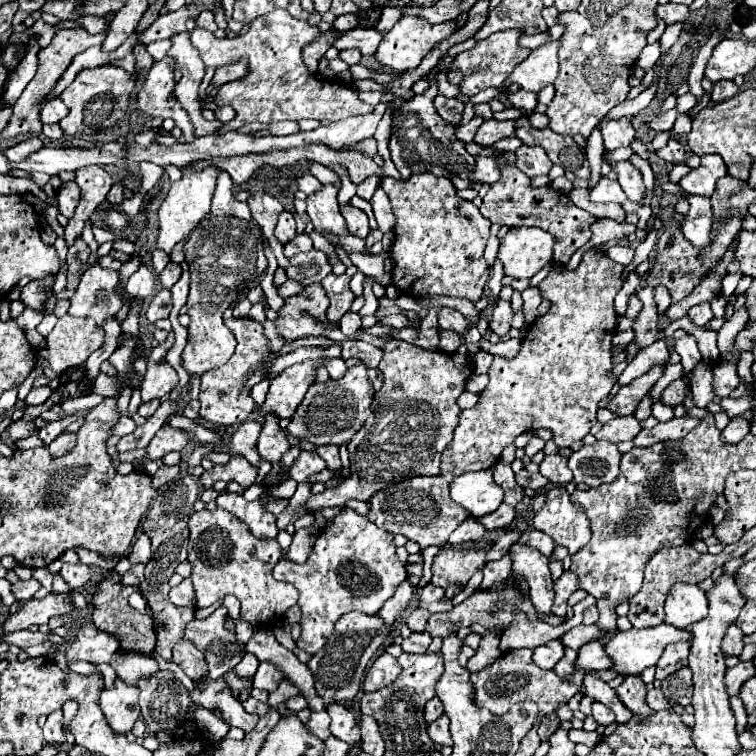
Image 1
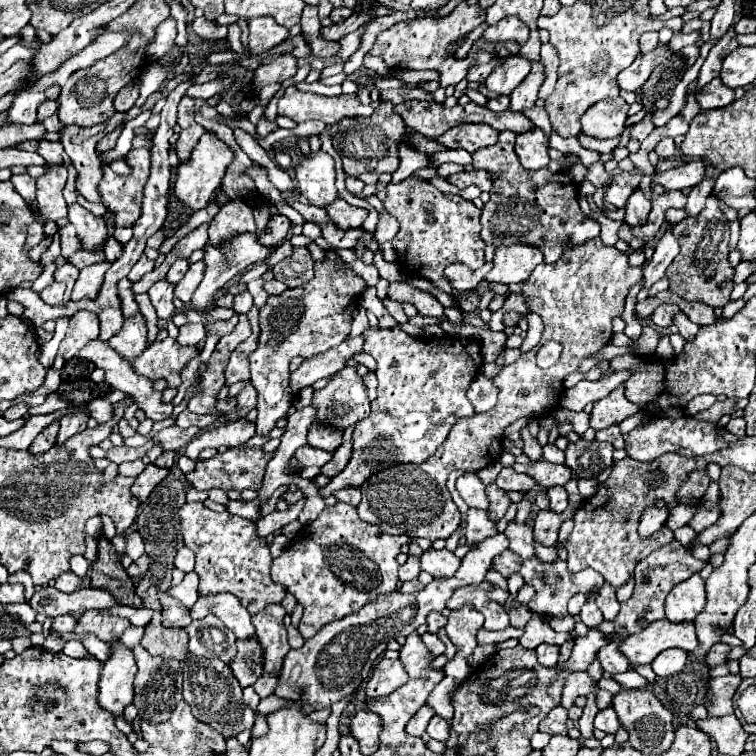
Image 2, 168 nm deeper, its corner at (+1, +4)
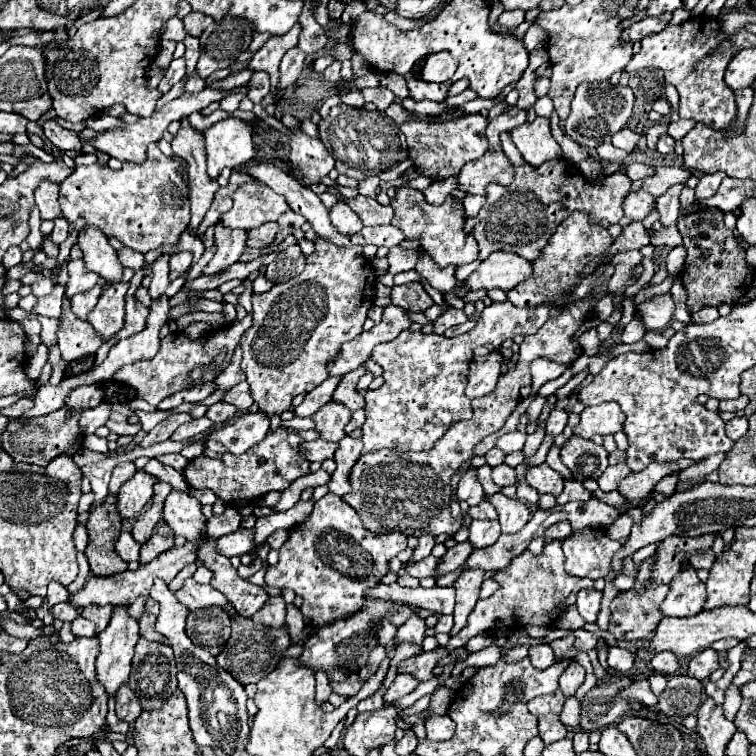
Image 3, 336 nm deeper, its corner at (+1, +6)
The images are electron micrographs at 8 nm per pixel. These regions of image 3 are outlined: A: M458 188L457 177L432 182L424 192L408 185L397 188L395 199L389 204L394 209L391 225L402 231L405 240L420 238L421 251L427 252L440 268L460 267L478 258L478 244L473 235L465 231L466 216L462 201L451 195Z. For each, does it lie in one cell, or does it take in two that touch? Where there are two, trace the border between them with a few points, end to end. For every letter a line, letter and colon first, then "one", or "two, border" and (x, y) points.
A: two, border (423, 192), (425, 200), (428, 203), (435, 204), (441, 203), (451, 195)

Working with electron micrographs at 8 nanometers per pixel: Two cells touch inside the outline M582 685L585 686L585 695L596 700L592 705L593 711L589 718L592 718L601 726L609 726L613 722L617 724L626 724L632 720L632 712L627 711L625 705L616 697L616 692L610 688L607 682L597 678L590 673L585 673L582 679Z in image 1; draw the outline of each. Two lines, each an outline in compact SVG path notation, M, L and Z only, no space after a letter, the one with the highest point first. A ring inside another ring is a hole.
M585 673L582 685L585 686L584 696L589 696L596 701L600 701L604 706L612 710L616 716L617 724L626 724L632 720L634 714L627 711L625 705L616 697L615 690L610 688L607 682L604 682L604 680L597 678L593 674Z
M595 701L592 705L593 711L589 718L594 719L598 725L601 724L601 726L606 727L609 726L609 724L616 722L615 714L612 712L612 710L608 709L607 706L604 706L602 702Z

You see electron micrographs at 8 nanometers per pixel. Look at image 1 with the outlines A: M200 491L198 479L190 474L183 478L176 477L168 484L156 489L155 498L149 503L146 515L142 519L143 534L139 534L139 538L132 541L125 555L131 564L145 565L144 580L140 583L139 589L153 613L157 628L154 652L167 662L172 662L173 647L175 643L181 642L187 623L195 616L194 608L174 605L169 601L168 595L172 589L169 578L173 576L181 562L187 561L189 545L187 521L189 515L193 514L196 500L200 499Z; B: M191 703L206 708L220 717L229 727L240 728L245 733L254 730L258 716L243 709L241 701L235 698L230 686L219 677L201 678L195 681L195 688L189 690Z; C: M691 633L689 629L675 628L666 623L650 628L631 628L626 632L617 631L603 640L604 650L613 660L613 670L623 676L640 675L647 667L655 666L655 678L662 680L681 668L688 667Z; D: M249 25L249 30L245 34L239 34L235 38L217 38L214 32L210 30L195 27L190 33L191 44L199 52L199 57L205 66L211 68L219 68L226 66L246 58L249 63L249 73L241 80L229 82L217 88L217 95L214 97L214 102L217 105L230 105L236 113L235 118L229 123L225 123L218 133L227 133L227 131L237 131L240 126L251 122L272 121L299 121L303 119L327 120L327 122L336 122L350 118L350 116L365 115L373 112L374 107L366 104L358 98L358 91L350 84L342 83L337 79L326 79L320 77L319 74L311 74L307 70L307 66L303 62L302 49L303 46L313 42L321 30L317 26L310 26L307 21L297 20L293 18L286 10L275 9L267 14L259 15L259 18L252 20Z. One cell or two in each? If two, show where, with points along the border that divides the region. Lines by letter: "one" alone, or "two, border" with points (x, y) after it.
A: two, border (143, 533), (150, 542), (151, 550), (151, 557), (145, 565)
B: one
C: two, border (689, 641), (682, 640), (669, 643), (657, 659), (655, 666)
D: one

